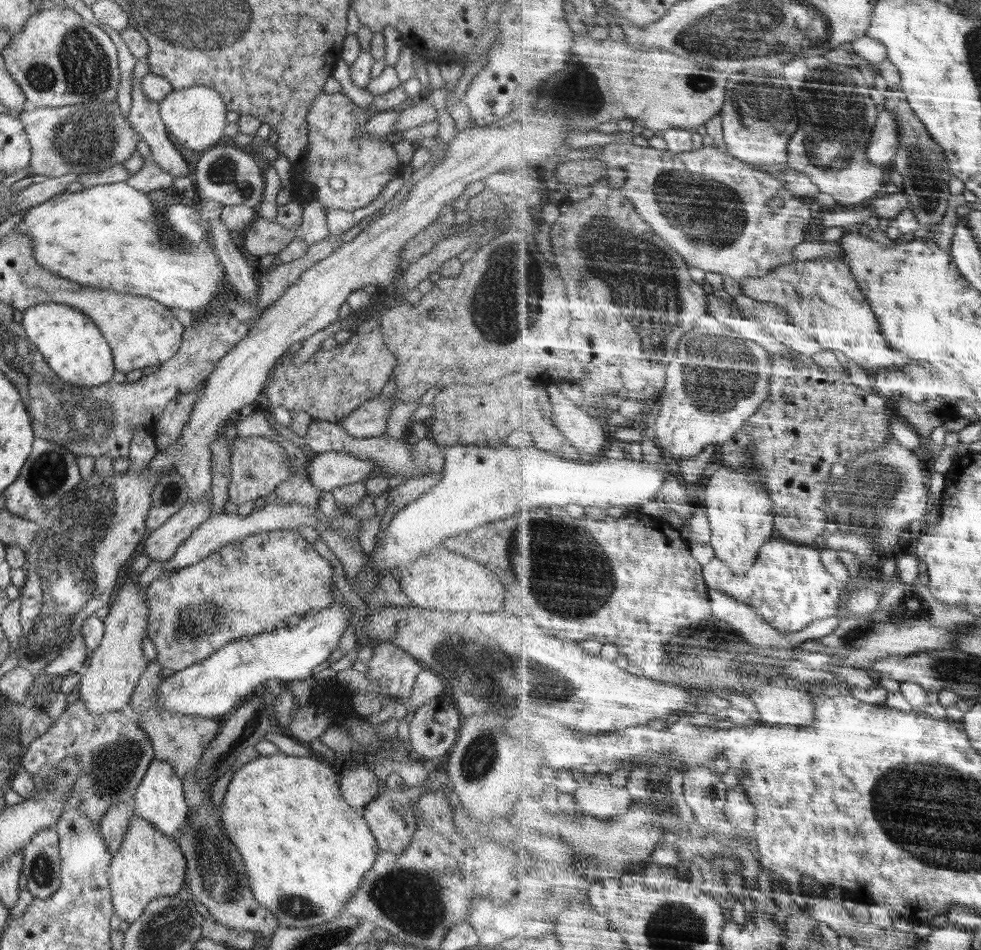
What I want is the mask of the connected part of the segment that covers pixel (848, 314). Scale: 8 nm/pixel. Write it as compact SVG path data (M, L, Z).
M824 256L813 261L792 262L764 278L746 280L743 290L755 300L774 303L786 309L792 322L820 340L826 350L846 354L864 369L904 368L914 362L886 344L886 338L880 334L881 325L874 309L863 294L846 258L836 260Z

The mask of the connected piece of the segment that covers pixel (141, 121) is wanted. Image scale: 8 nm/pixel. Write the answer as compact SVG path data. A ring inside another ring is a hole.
M134 77L132 83L132 108L125 111L131 128L148 143L152 154L151 160L164 172L173 177L188 176L190 166L168 137L169 132L160 117L159 103L148 100L142 93L140 79Z

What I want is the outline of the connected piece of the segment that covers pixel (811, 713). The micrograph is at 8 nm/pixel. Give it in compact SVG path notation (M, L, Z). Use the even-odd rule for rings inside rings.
M774 680L756 688L756 692L752 692L752 701L764 722L808 726L816 721L813 696L798 684L789 688L782 680Z

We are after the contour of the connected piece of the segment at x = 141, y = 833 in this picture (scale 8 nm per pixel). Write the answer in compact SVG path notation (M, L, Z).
M134 814L121 847L110 862L109 880L114 915L132 924L152 900L175 896L186 881L186 860L176 840L164 836L148 820Z

